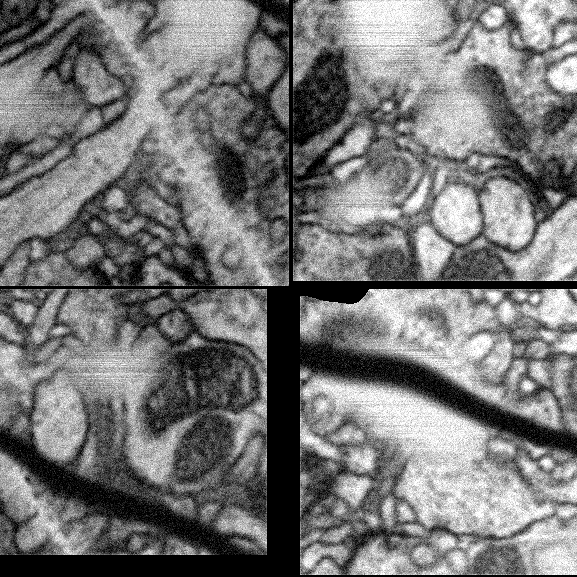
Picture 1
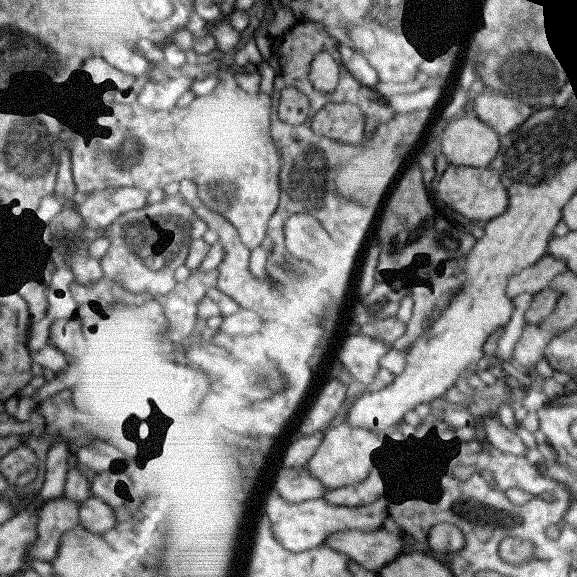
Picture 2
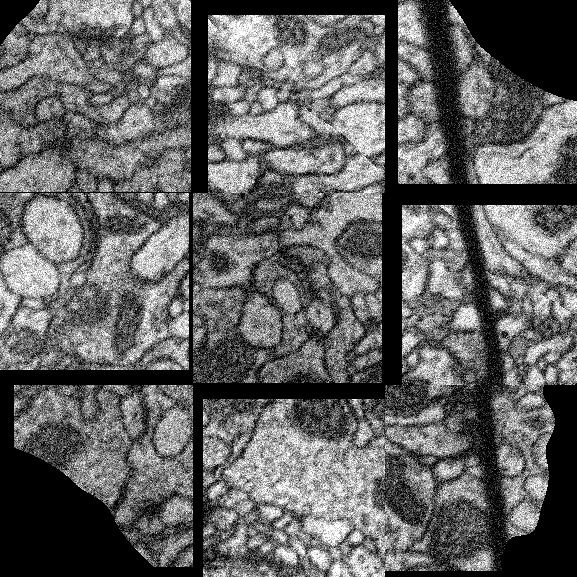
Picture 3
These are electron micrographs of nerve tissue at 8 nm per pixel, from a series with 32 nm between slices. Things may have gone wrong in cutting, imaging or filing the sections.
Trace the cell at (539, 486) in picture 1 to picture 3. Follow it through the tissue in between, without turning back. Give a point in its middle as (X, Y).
(339, 344)

